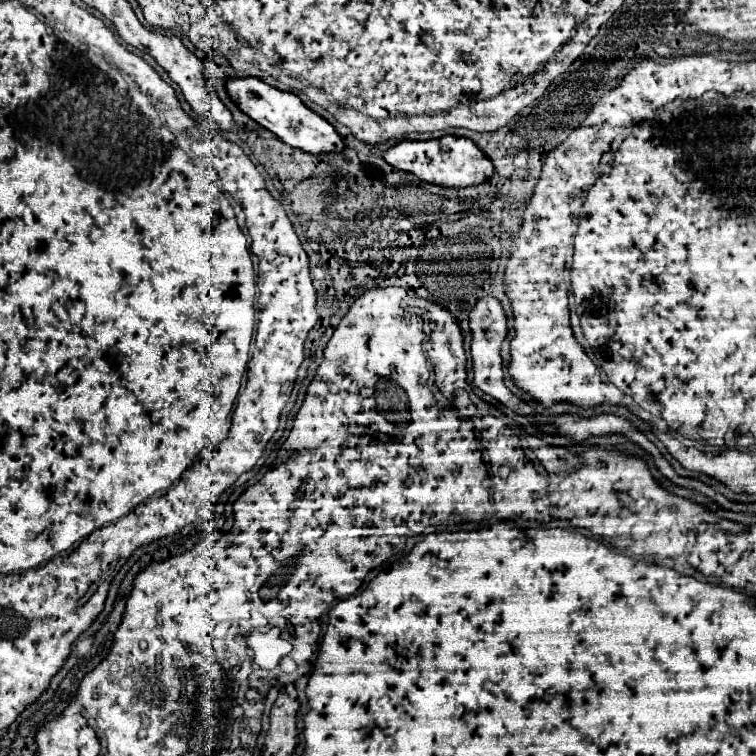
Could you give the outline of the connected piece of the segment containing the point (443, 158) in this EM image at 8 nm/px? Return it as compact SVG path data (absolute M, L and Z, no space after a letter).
M443 135L439 139L429 139L429 141L401 141L395 147L391 147L383 157L395 169L409 171L417 175L421 181L449 189L481 185L495 173L491 159L471 139L455 137L455 135Z

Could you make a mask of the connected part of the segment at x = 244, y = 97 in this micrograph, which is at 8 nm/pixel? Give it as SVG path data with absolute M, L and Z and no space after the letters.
M245 77L245 79L229 79L227 91L233 101L237 101L239 109L249 115L253 121L257 121L261 127L269 129L273 135L277 135L283 143L289 147L297 147L311 155L325 155L325 153L341 153L345 149L345 143L341 135L335 131L335 127L325 121L321 115L313 113L309 107L301 103L301 99L293 93L279 91L267 83L263 83L257 77Z

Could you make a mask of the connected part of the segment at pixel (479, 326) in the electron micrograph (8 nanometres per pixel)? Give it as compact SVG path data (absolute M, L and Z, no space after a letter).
M483 297L475 309L469 313L469 327L473 331L473 343L471 343L471 359L473 359L473 371L475 371L475 385L485 391L487 395L491 395L493 399L501 401L503 391L507 391L507 395L513 395L505 383L503 383L503 361L501 361L501 343L505 341L509 329L507 329L507 317L503 311L503 305L499 299L495 297Z

